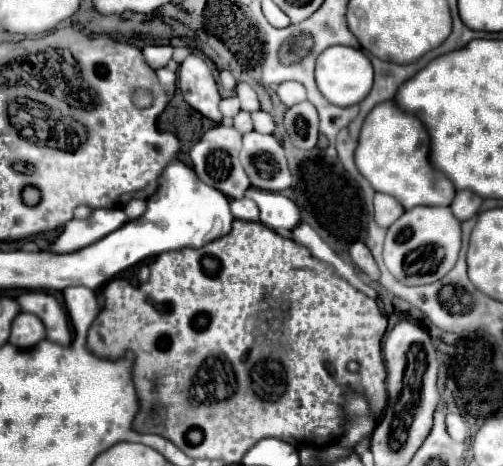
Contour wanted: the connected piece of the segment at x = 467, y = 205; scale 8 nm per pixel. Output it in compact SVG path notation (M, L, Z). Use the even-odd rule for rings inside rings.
M458 191L454 201L450 203L450 209L452 209L454 217L458 217L458 221L466 221L478 213L480 203L482 203L482 199L478 195L468 193L468 191Z

